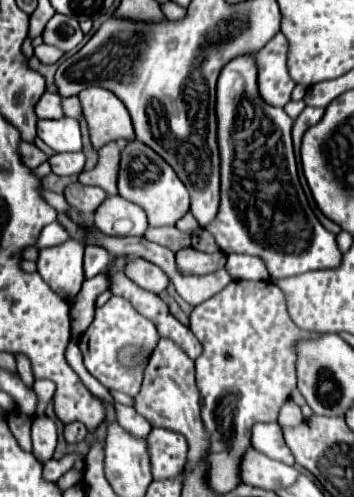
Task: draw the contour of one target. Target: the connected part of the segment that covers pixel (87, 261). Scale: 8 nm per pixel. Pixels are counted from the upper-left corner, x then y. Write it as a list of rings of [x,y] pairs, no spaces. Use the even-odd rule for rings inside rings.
[[[87,245],[85,247],[85,257],[83,257],[83,269],[85,269],[85,277],[93,277],[93,275],[99,275],[101,271],[105,271],[109,263],[109,253],[107,249],[103,247],[91,247]]]

